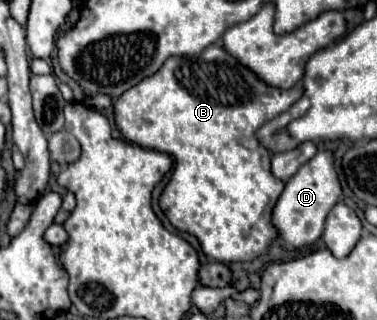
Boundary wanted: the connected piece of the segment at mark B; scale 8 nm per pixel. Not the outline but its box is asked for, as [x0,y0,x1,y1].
[114,43,302,261]

